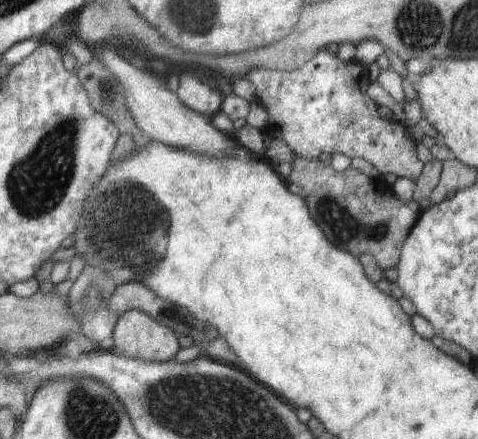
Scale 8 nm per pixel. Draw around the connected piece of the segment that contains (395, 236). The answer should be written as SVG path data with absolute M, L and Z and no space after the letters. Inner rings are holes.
M296 156L286 181L302 187L302 196L307 202L311 218L333 246L358 257L361 254L371 254L376 259L377 266L384 271L396 267L399 263L403 242L423 211L419 202L413 198L407 201L397 198L393 193L392 184L388 184L381 177L369 177L353 166L349 166L342 172L335 171L332 166L325 165L319 158L307 159L307 157Z

